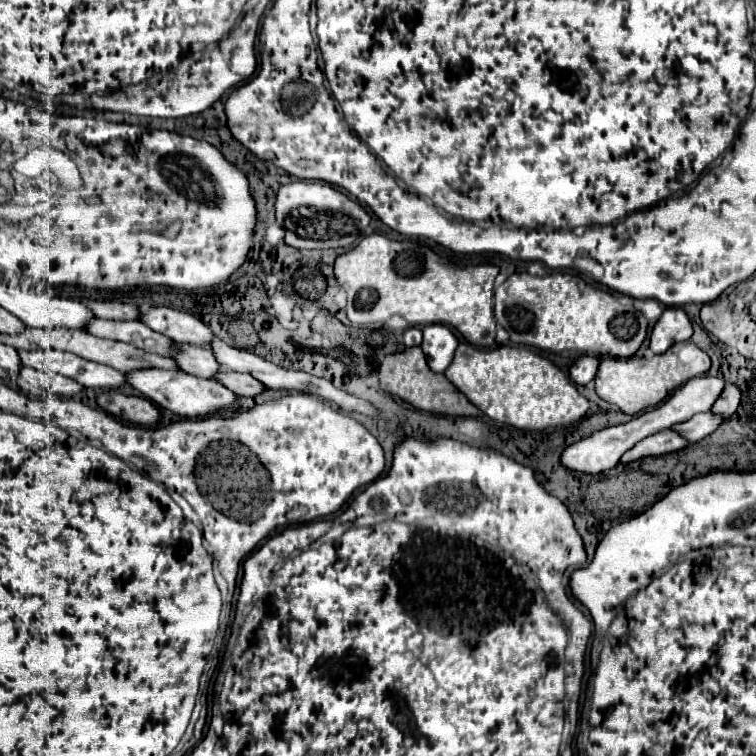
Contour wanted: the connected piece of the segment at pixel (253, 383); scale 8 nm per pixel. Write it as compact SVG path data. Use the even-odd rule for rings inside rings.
M221 369L221 373L217 373L215 377L221 385L225 385L227 389L231 389L235 395L245 395L245 397L253 397L257 393L261 393L265 389L265 385L261 385L257 379L253 379L247 373L237 373L237 371L227 371Z

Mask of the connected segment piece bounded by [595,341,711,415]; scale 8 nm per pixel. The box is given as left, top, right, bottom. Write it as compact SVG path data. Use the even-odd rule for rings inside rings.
M693 341L687 343L677 343L673 345L667 353L655 355L653 359L603 359L595 377L595 391L597 395L611 403L617 405L623 413L627 415L637 415L639 411L647 407L659 405L663 399L669 397L671 391L681 387L685 381L705 375L711 367L711 359L705 351L701 351Z

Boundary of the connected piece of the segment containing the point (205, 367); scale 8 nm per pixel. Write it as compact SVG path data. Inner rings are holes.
M181 345L181 353L173 357L177 361L177 367L185 373L197 375L197 377L209 377L213 379L215 373L221 369L221 365L215 361L213 353L201 345Z

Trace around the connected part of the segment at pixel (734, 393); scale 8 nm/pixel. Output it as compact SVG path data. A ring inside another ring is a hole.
M729 383L729 385L725 385L725 389L719 395L719 399L715 401L713 413L721 413L721 415L729 417L729 415L733 415L737 411L739 403L741 403L741 389L737 385Z

